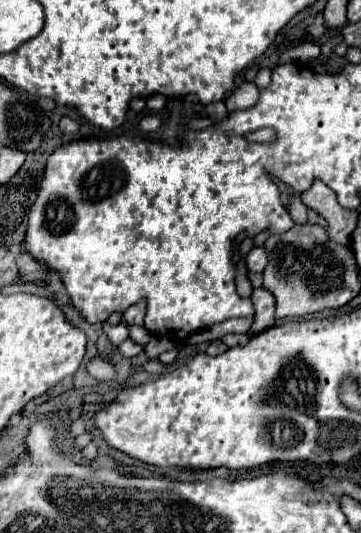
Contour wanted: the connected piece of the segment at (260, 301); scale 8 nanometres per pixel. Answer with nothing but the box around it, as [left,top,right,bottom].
[249,288,275,336]

